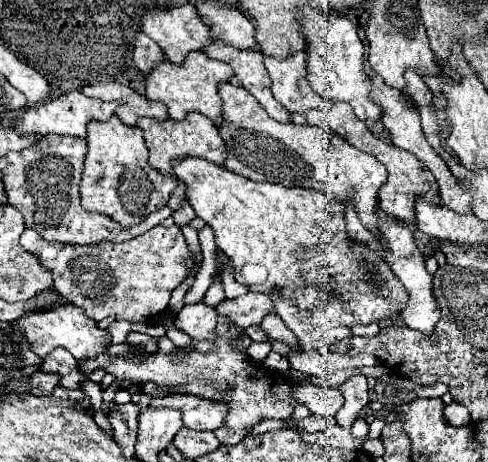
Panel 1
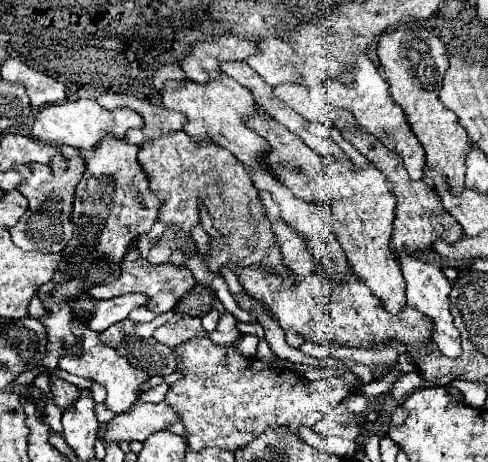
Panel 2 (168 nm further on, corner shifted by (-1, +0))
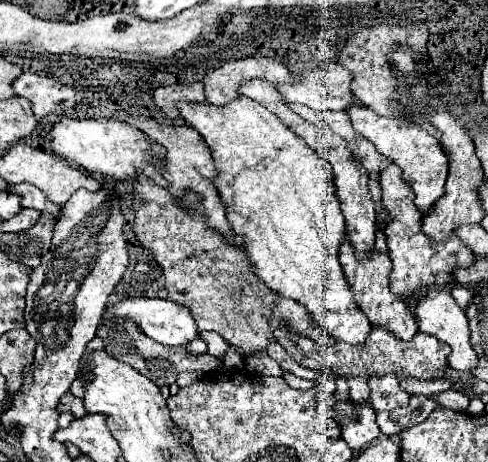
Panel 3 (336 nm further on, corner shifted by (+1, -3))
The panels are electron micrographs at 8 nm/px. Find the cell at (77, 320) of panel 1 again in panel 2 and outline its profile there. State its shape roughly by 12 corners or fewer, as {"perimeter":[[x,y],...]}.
{"perimeter":[[77,319],[59,357],[71,375],[107,389],[107,409],[129,409],[147,373]]}

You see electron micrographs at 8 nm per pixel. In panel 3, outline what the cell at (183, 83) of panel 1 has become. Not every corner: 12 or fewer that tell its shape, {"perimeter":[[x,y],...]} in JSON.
{"perimeter":[[247,96],[177,104],[257,276],[365,344],[333,176]]}

